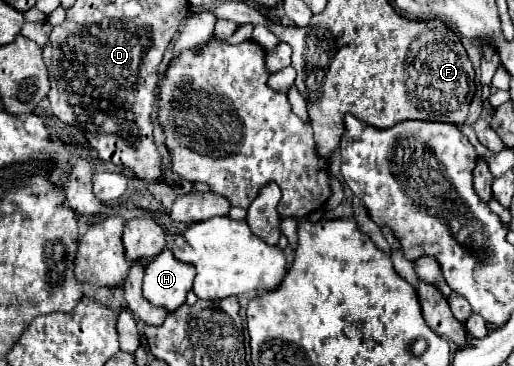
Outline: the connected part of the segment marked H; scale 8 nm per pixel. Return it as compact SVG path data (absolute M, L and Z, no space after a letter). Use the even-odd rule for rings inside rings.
M166 247L146 267L144 275L144 297L150 303L162 305L168 311L176 311L186 303L186 295L194 283L194 265L174 257L172 249Z

